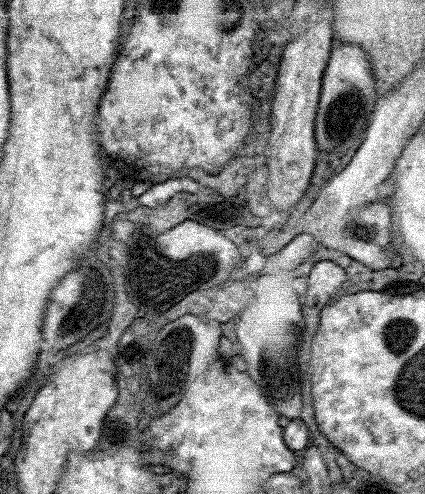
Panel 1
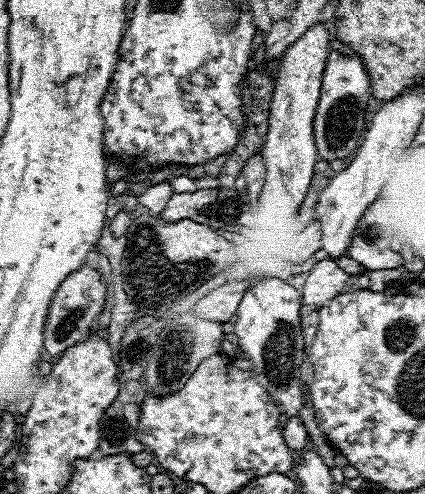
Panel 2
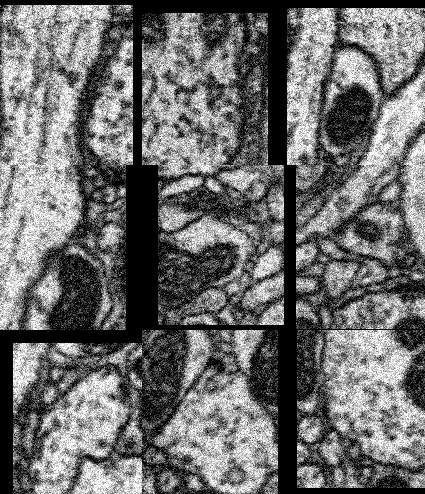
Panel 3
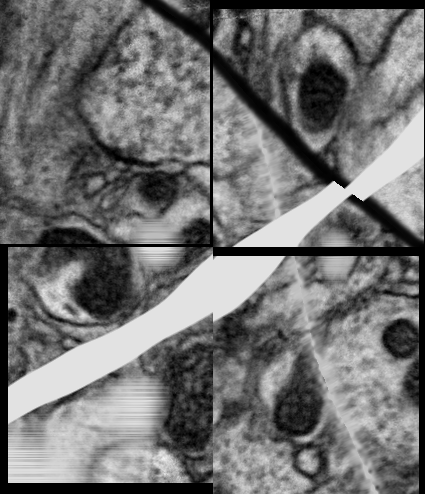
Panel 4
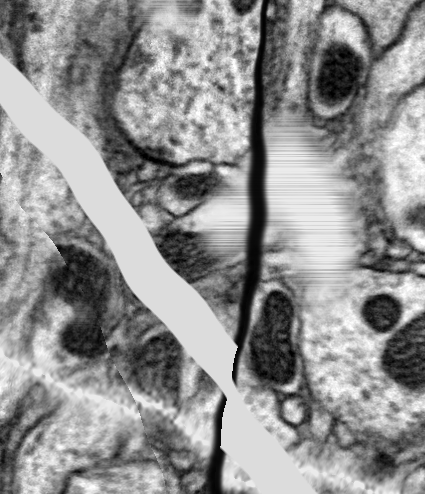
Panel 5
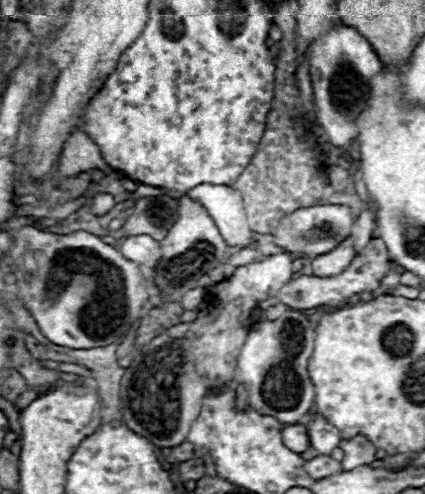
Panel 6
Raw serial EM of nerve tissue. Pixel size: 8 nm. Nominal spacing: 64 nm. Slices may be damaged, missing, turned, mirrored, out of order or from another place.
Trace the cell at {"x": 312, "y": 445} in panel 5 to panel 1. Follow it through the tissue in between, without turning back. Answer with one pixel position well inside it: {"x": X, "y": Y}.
{"x": 284, "y": 489}

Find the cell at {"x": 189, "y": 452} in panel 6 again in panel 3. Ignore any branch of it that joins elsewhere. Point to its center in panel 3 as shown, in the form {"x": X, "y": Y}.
{"x": 154, "y": 456}

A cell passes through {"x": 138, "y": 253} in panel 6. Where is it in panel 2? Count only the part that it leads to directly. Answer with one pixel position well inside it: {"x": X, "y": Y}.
{"x": 121, "y": 223}

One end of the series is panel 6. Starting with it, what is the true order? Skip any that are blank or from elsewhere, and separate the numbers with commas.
6, 4, 5, 3, 1, 2

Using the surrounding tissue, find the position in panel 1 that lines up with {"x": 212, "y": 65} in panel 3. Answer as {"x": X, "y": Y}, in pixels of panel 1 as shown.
{"x": 228, "y": 53}

